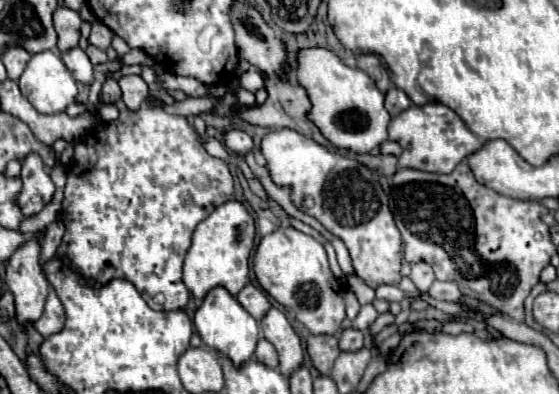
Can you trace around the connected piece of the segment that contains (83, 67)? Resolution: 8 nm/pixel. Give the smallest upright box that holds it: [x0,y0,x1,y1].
[62,47,94,85]

